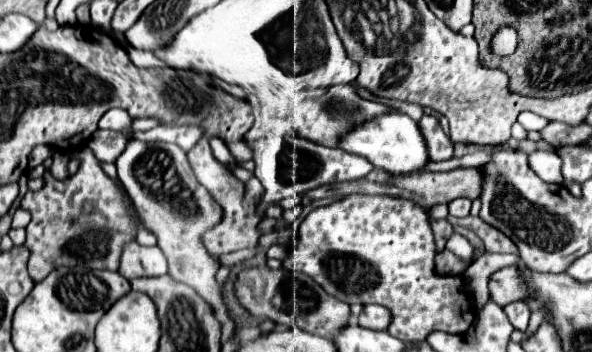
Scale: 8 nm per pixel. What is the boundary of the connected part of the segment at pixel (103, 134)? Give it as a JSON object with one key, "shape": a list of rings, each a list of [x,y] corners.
{"shape":[[[96,130],[96,134],[88,140],[88,148],[100,162],[114,162],[124,152],[126,144],[128,138],[124,138],[122,132],[112,130]]]}

